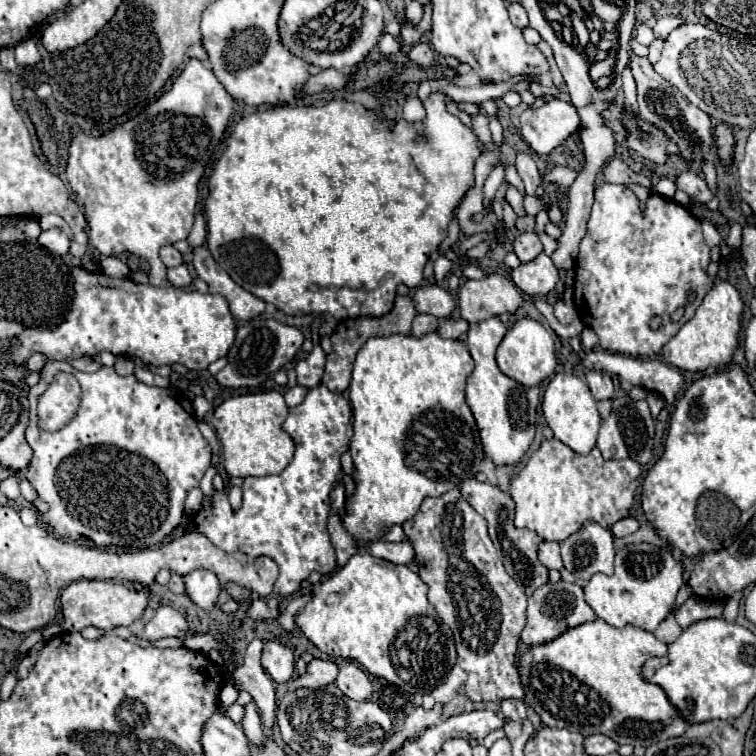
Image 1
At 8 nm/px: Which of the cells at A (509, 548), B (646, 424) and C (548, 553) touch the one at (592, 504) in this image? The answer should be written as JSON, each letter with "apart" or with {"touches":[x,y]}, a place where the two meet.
{"A":{"touches":[514,519]},"B":{"touches":[619,458]},"C":{"touches":[551,540]}}

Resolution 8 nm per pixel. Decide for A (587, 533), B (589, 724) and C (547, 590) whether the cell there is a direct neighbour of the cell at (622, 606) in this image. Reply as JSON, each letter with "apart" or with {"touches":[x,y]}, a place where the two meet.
{"A":{"touches":[604,573]},"B":{"touches":[624,625]},"C":{"touches":[587,602]}}

